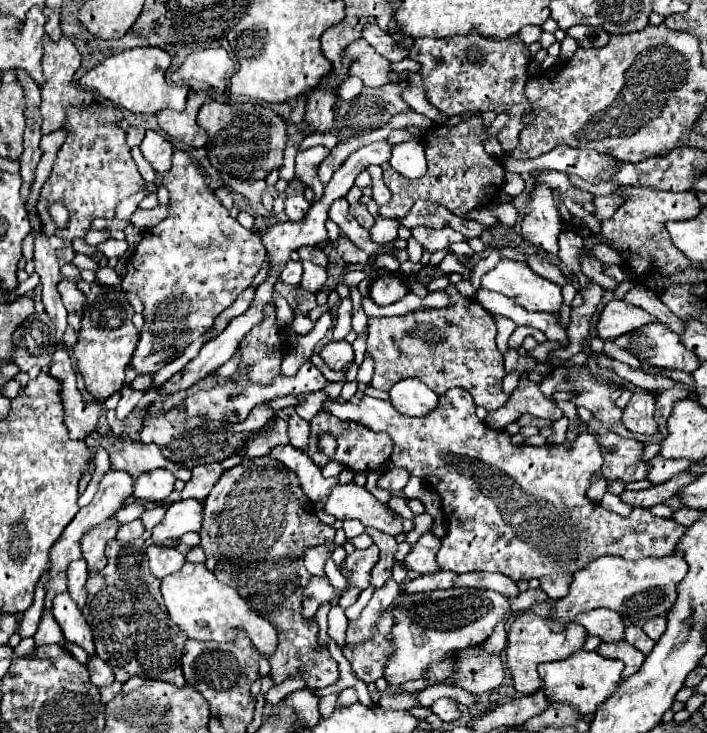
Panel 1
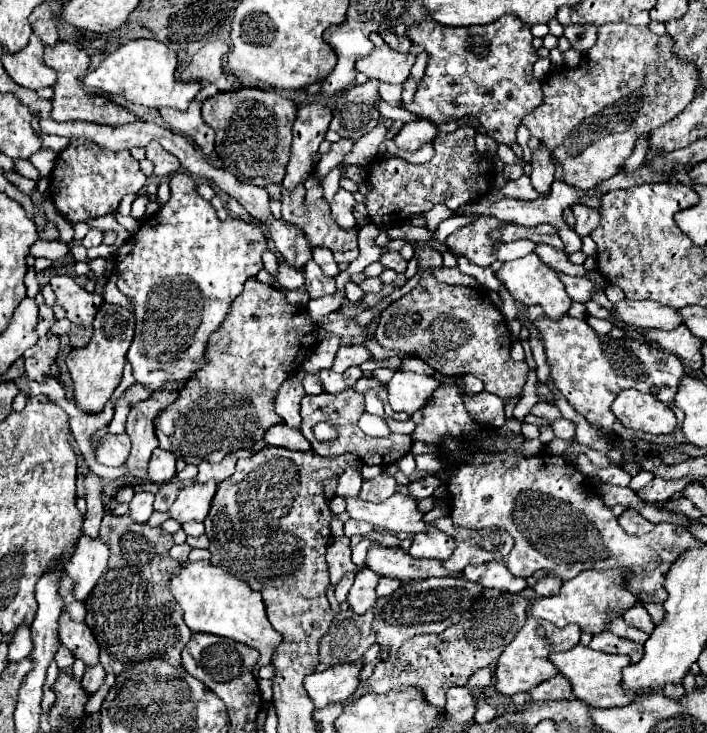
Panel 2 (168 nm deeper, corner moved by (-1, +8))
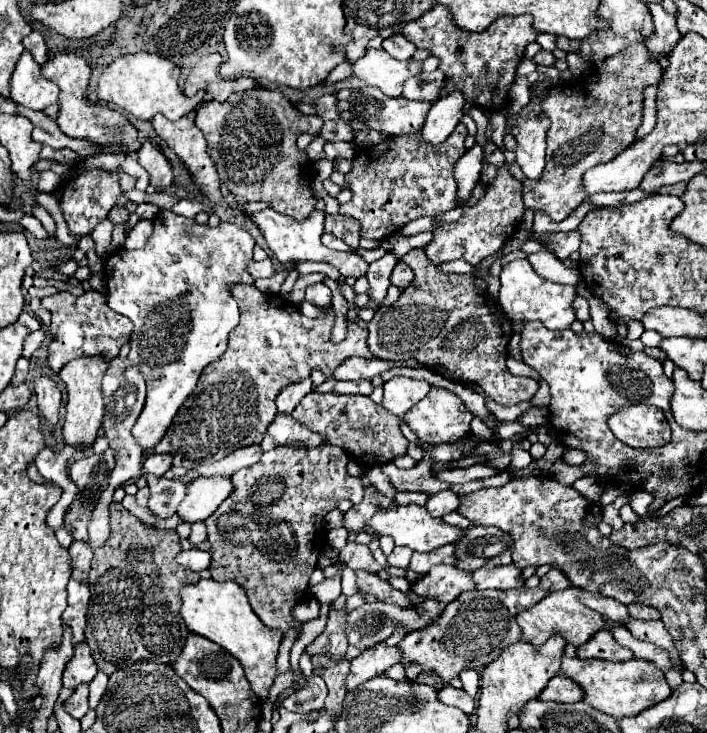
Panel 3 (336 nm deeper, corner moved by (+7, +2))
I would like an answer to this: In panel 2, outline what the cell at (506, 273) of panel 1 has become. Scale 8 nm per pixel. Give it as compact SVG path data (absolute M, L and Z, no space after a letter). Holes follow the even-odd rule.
M527 254L523 258L505 262L495 272L495 276L499 278L499 282L503 282L507 286L507 290L513 294L515 300L521 300L527 306L539 304L545 310L545 314L549 314L551 318L561 318L563 314L567 314L567 310L571 306L571 298L565 292L565 286L561 284L561 280L557 278L557 272L551 270L547 264L543 264L537 254Z

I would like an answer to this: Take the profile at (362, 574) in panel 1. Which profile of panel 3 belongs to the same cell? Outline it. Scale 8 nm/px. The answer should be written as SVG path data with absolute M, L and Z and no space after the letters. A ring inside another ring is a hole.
M435 566L429 574L411 586L411 590L421 598L433 598L441 604L453 602L461 592L475 590L475 582L469 570L461 570L457 566Z

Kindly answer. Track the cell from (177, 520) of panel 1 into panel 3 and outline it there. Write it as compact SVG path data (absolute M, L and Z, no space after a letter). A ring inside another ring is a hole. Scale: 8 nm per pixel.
M211 476L211 478L197 478L189 484L185 500L179 504L177 514L183 522L203 522L207 520L221 502L231 496L235 490L229 476Z

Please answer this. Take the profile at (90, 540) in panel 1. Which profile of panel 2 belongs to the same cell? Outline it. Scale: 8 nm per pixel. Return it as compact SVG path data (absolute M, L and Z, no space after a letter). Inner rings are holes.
M81 536L67 560L67 574L75 582L75 598L85 600L103 574L109 560L109 548L101 538Z

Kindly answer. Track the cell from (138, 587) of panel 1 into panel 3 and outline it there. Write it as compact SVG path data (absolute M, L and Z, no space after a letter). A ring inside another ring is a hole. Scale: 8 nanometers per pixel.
M111 502L109 510L111 510L111 538L103 548L95 550L87 580L91 590L91 600L87 608L85 636L93 660L97 668L105 674L113 674L115 670L137 662L173 664L189 636L189 630L179 616L179 608L181 608L179 590L187 584L195 584L199 580L199 574L175 562L175 556L181 552L179 536L175 530L159 530L153 526L145 526L119 502Z

